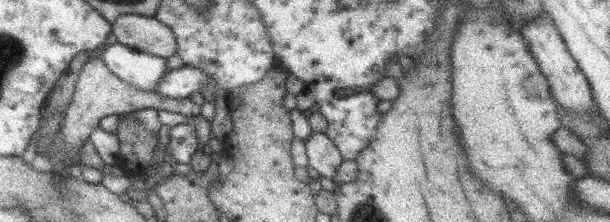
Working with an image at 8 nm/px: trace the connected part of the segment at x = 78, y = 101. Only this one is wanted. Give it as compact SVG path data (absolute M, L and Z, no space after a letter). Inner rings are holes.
M94 57L91 60L87 59L82 65L71 98L72 102L66 107L59 129L47 152L49 161L55 162L55 160L59 160L62 165L72 165L73 156L79 152L82 143L89 140L90 133L97 127L100 118L104 118L104 116L153 108L157 111L177 112L182 116L189 117L200 114L201 109L200 105L194 104L187 97L183 99L166 98L156 94L154 91L140 90L134 85L120 80L106 68L106 65L99 57Z

